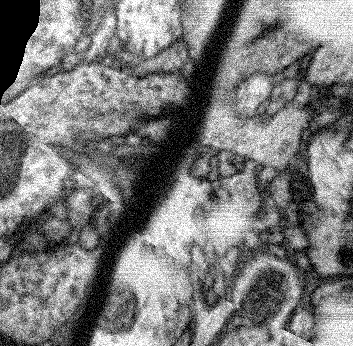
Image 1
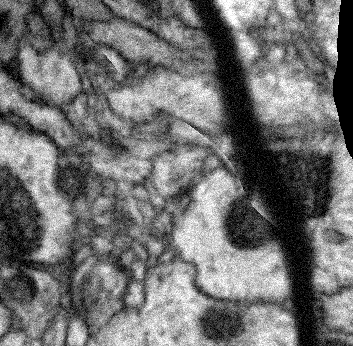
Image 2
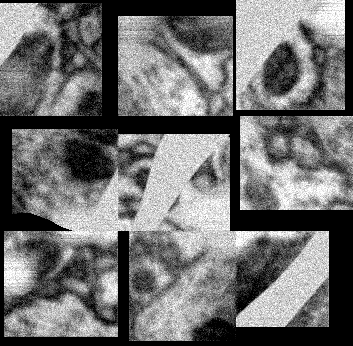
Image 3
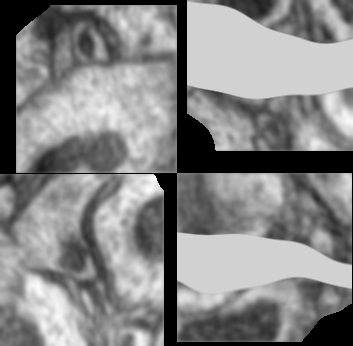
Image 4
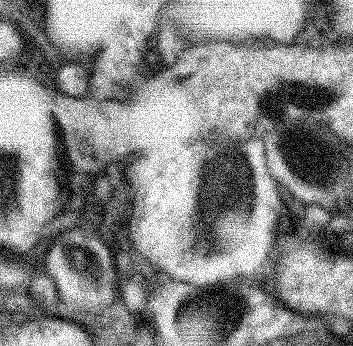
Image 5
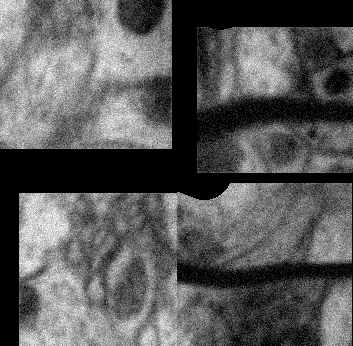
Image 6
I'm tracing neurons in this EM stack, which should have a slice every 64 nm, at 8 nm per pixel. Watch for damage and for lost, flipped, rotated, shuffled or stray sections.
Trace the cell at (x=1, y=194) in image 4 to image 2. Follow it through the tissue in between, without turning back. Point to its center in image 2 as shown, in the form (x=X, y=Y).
(x=128, y=102)

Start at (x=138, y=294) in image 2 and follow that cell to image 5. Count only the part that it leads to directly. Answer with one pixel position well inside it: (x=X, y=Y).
(x=135, y=299)

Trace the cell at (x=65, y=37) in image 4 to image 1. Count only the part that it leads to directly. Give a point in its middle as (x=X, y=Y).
(x=173, y=58)

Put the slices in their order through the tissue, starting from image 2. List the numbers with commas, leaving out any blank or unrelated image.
2, 6, 1, 5, 4, 3

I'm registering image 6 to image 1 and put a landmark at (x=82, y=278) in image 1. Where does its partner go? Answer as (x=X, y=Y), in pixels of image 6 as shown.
(x=85, y=72)

